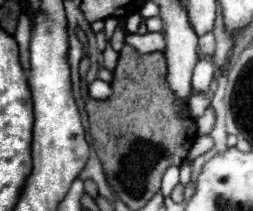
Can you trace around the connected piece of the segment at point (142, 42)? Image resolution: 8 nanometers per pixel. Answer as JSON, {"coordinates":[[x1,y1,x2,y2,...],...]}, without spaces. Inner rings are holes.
{"coordinates":[[146,33,146,35,128,35,126,43,136,47,140,53,152,53,152,51,164,51,164,35,162,33]]}

